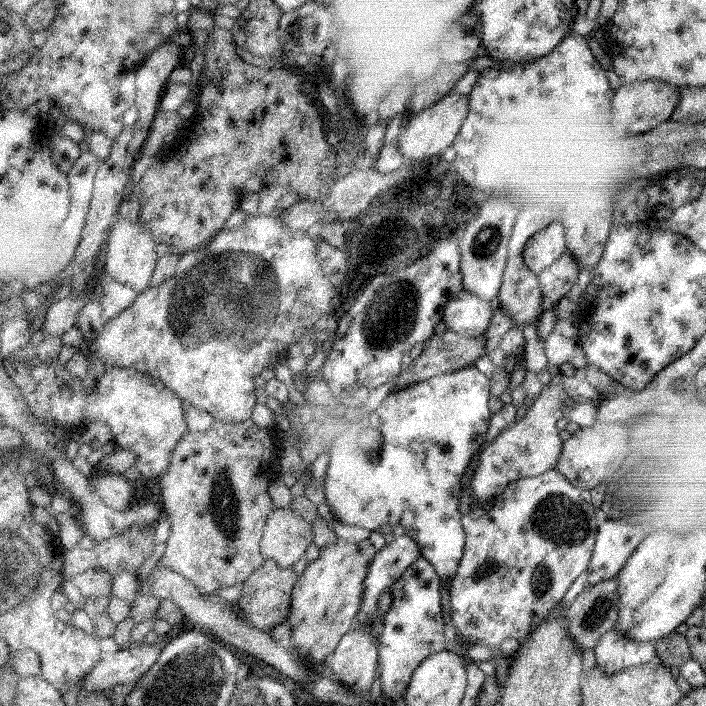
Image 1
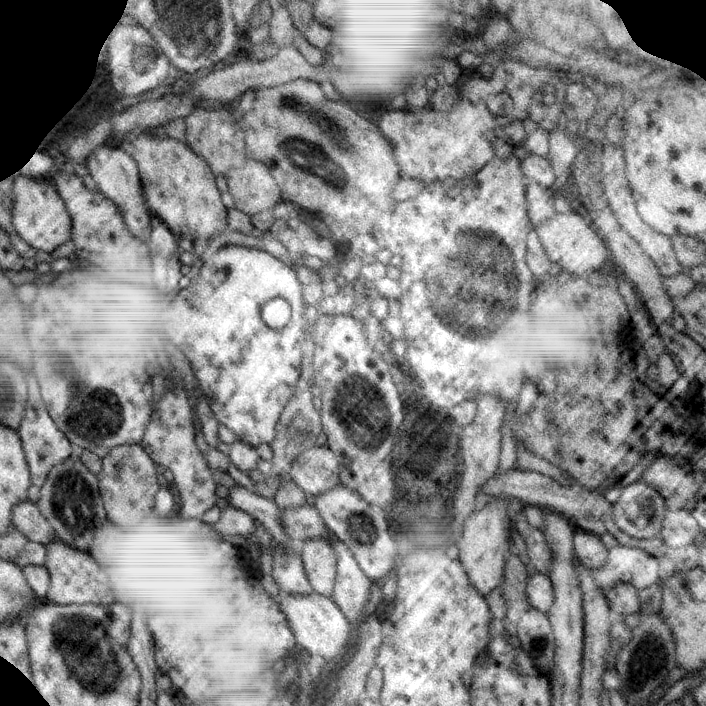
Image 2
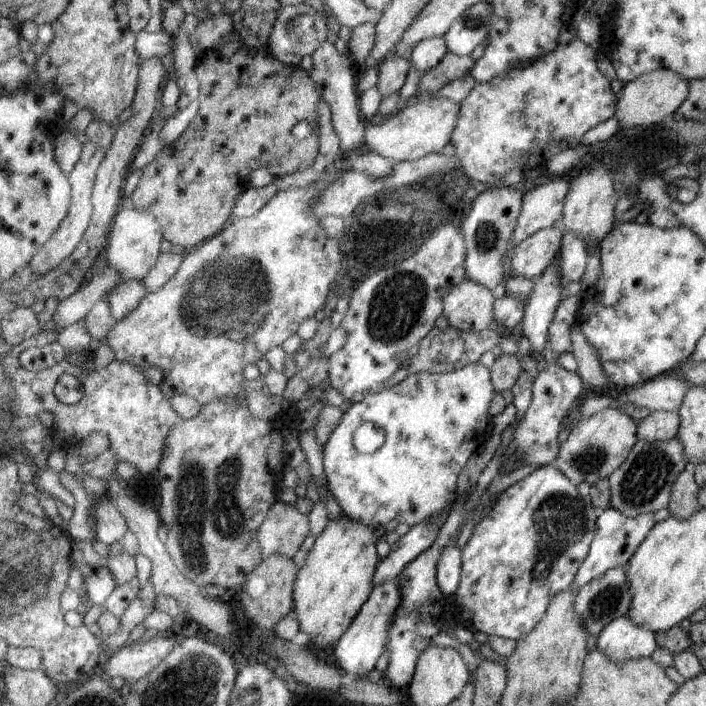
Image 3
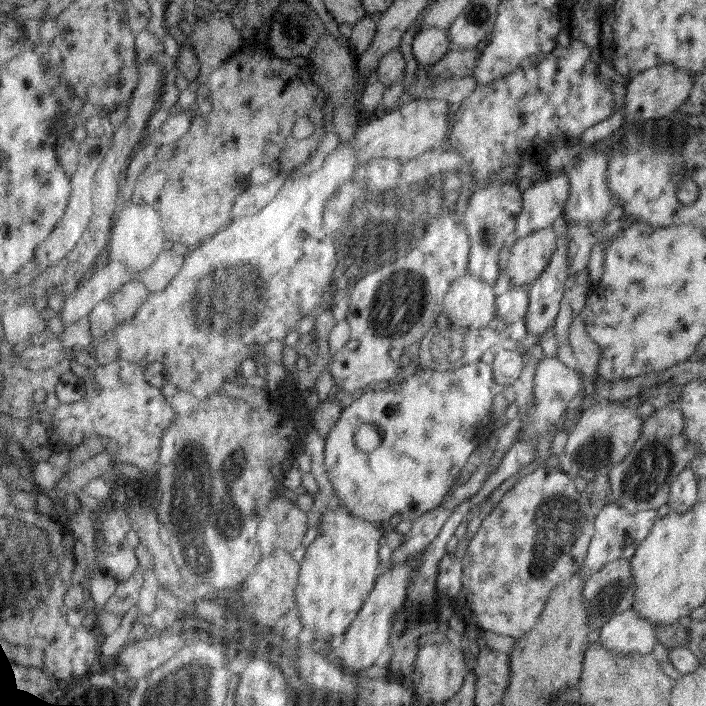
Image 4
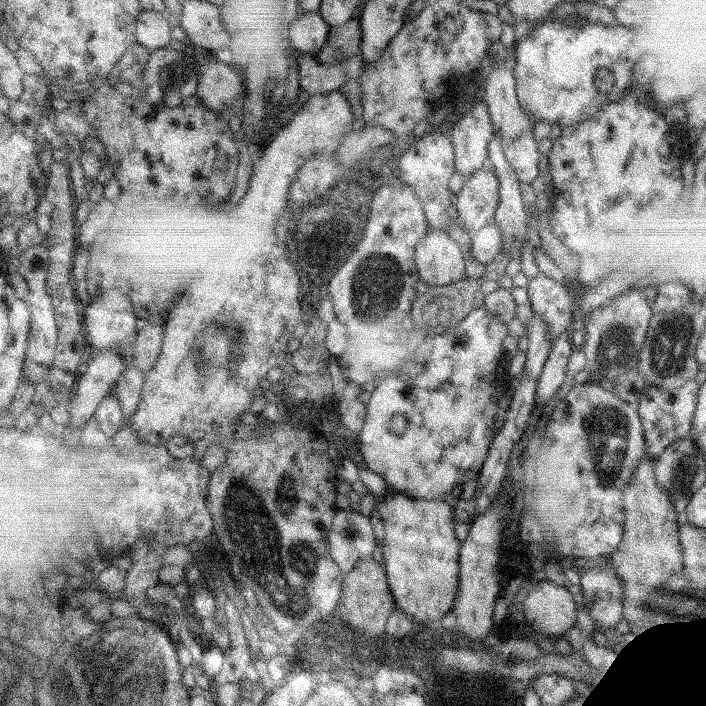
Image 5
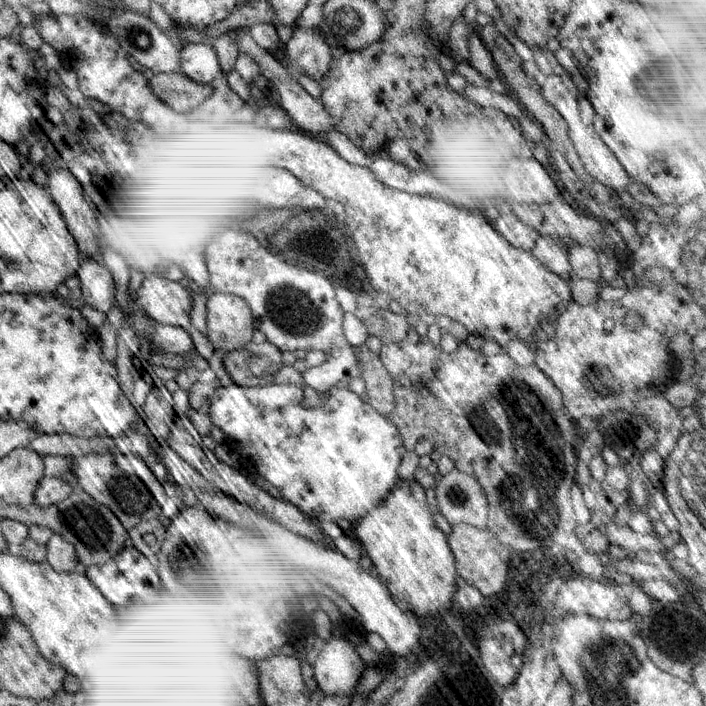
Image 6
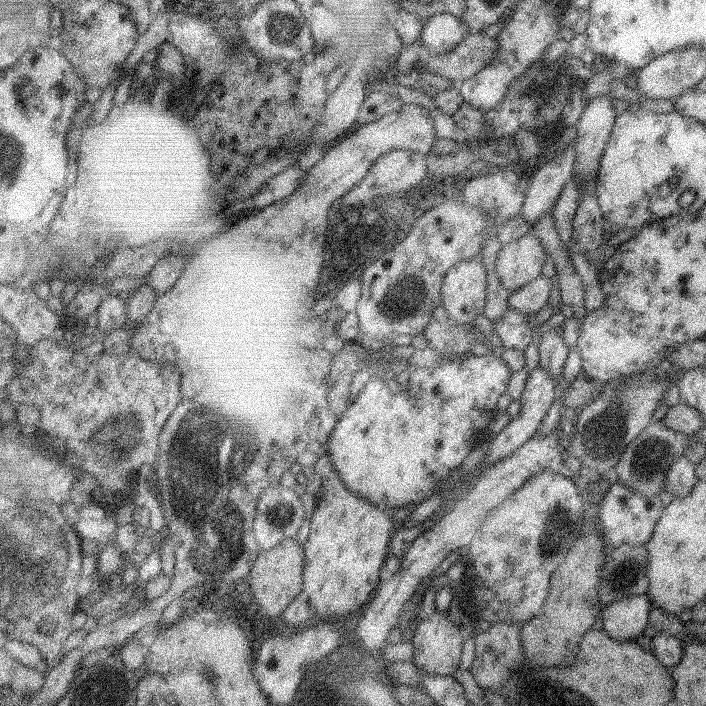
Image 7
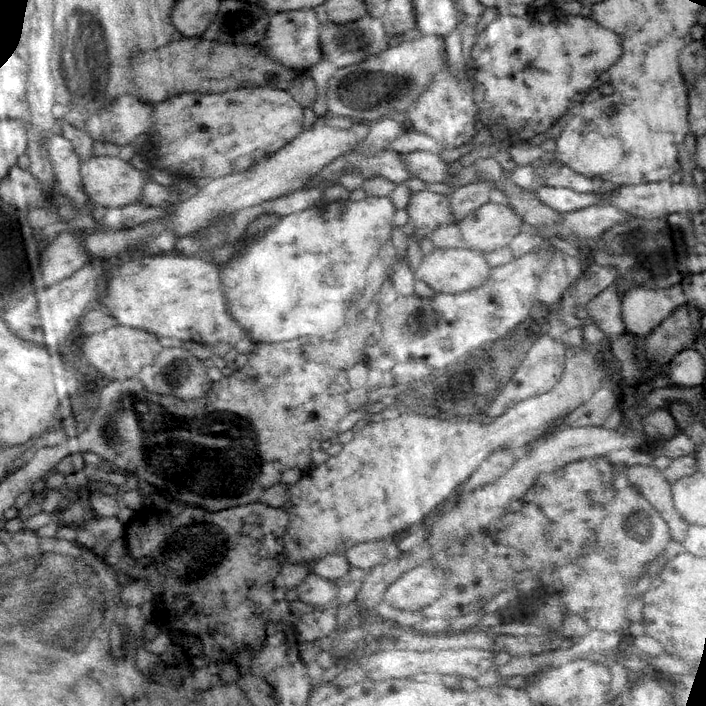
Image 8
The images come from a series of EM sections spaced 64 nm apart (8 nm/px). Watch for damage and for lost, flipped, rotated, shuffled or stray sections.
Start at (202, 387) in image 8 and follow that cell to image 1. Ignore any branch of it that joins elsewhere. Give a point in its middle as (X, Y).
(288, 534)

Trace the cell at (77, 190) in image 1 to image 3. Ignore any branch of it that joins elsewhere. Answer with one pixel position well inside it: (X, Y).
(67, 240)

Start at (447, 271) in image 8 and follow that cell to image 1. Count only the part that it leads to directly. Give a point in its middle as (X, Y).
(468, 315)

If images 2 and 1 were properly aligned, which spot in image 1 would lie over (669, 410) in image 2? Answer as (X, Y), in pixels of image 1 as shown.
(204, 69)

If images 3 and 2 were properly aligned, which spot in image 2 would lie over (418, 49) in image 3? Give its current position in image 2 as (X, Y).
(553, 591)

